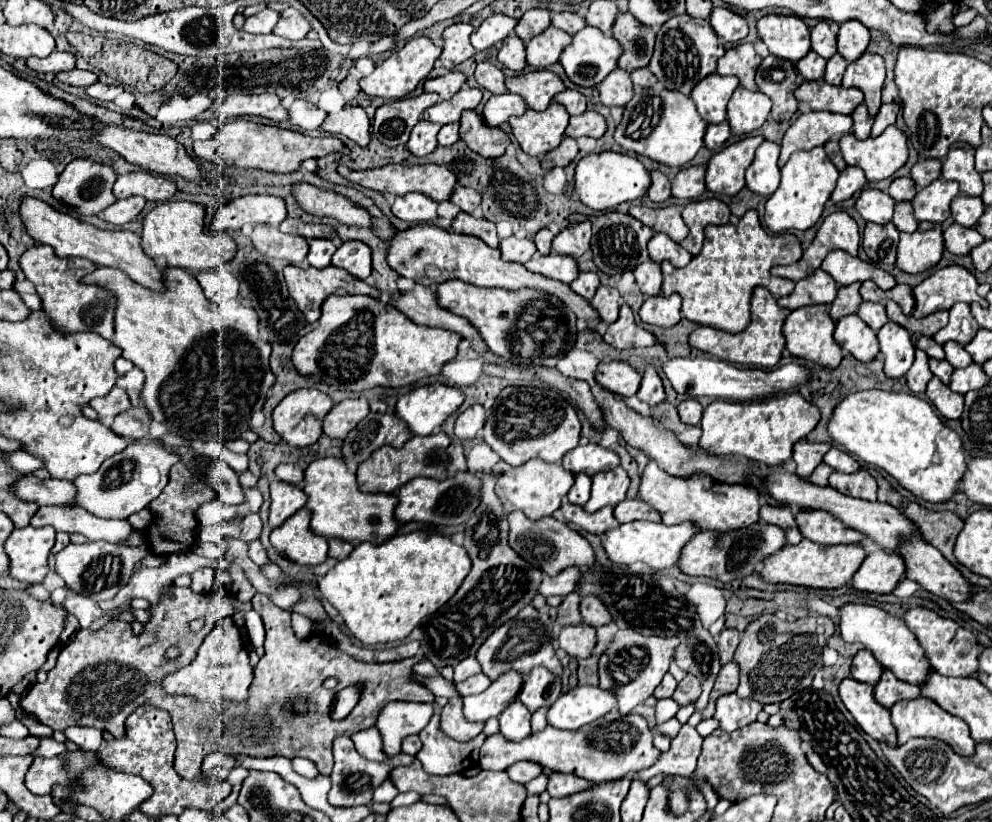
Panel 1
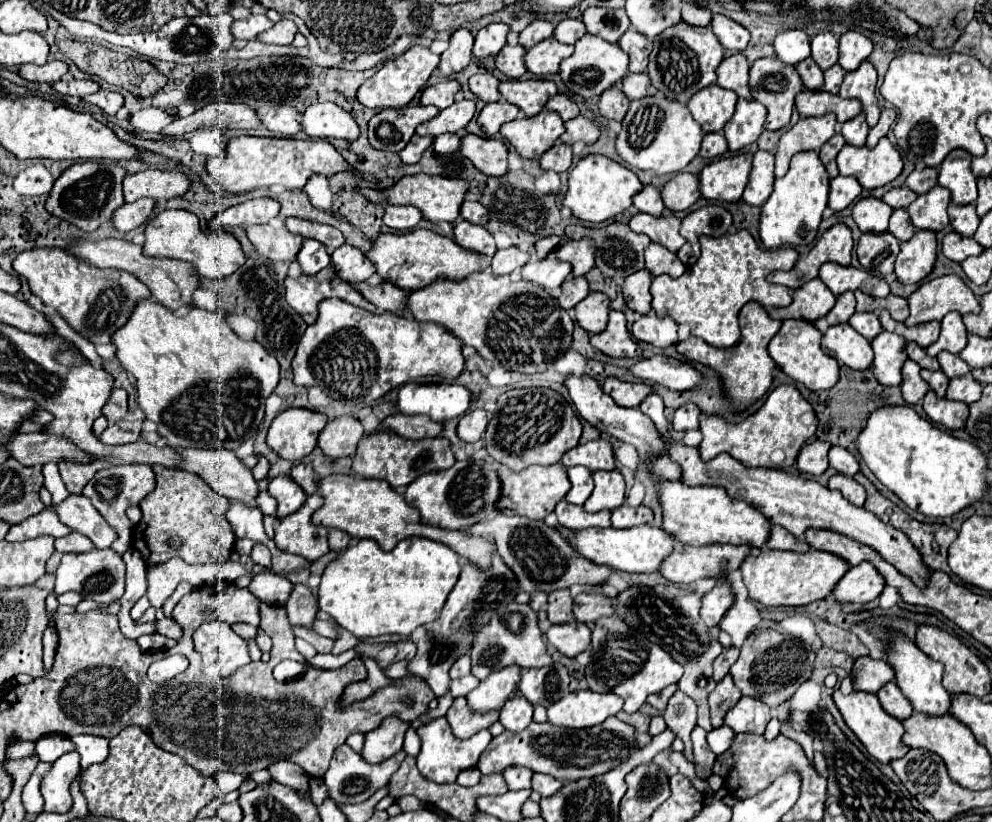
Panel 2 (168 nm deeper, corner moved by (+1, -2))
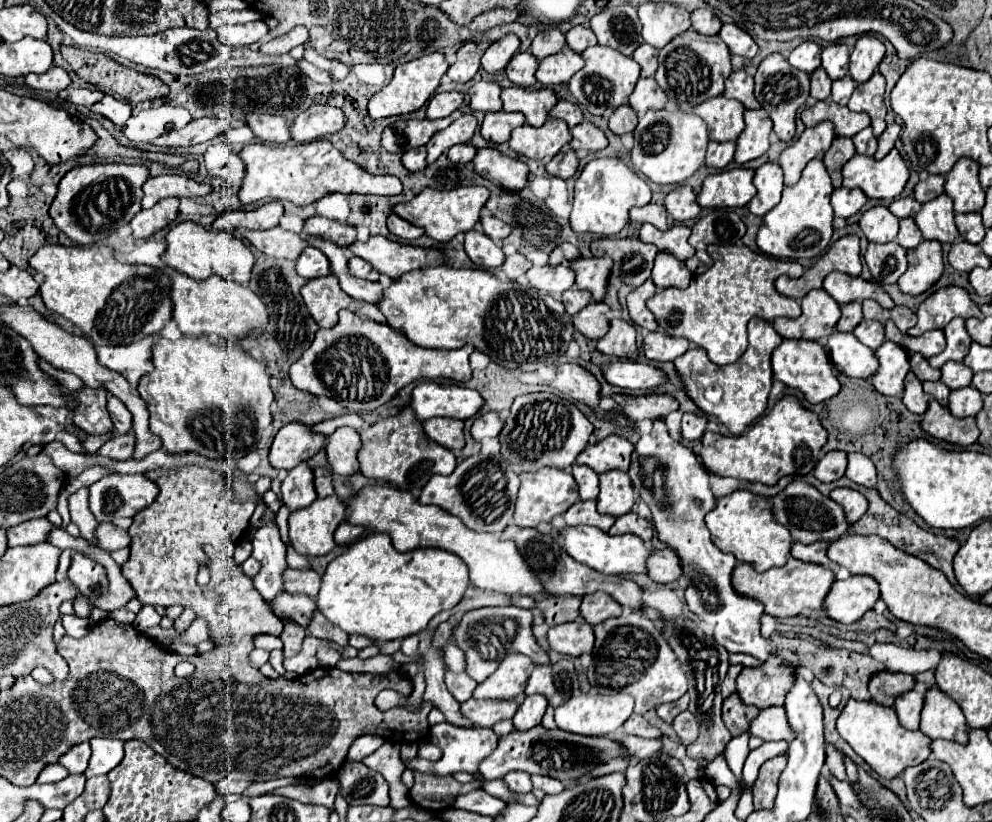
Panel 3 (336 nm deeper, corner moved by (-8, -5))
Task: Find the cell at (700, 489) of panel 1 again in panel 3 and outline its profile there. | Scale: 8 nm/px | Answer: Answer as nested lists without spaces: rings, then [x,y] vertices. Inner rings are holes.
[[[734,491],[716,499],[716,507],[706,513],[706,527],[712,533],[712,541],[718,549],[736,555],[736,559],[752,563],[758,571],[786,565],[790,557],[792,537],[784,525],[778,525],[770,515],[770,503],[750,491]]]

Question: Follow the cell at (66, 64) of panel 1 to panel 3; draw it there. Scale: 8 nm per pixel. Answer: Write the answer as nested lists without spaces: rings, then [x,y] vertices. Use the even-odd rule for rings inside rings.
[[[52,67],[50,71],[36,75],[30,73],[26,75],[26,85],[32,89],[42,89],[42,91],[62,91],[70,85],[70,75],[64,67]]]

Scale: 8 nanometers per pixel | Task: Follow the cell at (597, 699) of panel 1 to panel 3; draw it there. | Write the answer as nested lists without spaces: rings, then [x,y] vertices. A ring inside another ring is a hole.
[[[580,693],[570,697],[564,705],[554,709],[554,719],[558,729],[578,733],[578,735],[610,735],[632,715],[634,699],[626,693],[600,695],[600,693]]]

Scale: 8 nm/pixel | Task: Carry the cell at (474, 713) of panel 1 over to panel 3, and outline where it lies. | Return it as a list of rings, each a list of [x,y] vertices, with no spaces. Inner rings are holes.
[[[526,655],[504,657],[498,669],[476,687],[474,699],[492,699],[492,701],[514,701],[524,695],[524,687],[532,669],[532,661]]]

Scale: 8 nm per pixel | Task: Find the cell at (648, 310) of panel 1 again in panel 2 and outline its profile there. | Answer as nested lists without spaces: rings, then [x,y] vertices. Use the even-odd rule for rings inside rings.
[[[655,312],[641,316],[633,324],[631,334],[637,342],[647,342],[657,348],[669,348],[677,344],[677,324],[671,318],[659,318]]]

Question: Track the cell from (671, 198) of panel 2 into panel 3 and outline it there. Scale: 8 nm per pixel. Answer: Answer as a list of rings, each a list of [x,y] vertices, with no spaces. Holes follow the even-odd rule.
[[[680,185],[674,191],[670,191],[666,201],[664,201],[664,207],[674,217],[674,221],[680,221],[680,223],[694,219],[700,213],[696,193],[690,185]]]

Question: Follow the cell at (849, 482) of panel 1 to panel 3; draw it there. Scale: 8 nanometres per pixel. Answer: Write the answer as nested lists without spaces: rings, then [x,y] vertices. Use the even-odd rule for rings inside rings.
[[[836,487],[830,493],[830,497],[844,507],[844,513],[846,513],[850,523],[856,523],[866,513],[866,509],[868,509],[866,497],[860,491],[850,489],[850,487]]]

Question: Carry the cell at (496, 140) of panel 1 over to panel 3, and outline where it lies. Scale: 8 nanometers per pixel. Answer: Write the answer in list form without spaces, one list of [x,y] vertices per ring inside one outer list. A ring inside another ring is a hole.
[[[494,147],[476,151],[472,159],[478,175],[490,179],[494,185],[504,189],[522,189],[528,179],[528,167],[516,157],[508,157]]]

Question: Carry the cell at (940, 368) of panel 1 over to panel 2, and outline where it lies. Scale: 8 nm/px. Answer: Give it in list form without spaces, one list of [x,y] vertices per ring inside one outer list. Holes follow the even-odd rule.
[[[921,370],[921,378],[929,384],[929,388],[931,388],[939,398],[945,396],[945,390],[947,390],[947,382],[949,382],[949,378],[947,378],[941,370],[939,370],[939,372]]]

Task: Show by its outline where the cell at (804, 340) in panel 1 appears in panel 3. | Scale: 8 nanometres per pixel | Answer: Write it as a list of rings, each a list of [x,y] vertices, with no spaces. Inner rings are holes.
[[[784,339],[772,353],[772,371],[774,379],[782,381],[788,387],[800,389],[810,403],[822,403],[840,391],[840,381],[836,377],[828,351],[818,341]]]

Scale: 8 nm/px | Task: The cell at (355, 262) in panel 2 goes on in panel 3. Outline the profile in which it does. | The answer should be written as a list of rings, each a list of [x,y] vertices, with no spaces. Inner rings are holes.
[[[356,255],[350,257],[348,267],[350,267],[350,273],[352,273],[354,277],[362,277],[362,279],[368,279],[368,281],[376,281],[376,279],[380,277],[380,273],[378,273],[368,261],[364,261],[364,259],[356,257]]]

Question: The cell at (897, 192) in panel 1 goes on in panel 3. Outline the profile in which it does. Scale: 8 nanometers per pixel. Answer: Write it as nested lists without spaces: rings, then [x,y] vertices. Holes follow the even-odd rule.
[[[898,197],[892,201],[892,205],[888,207],[898,219],[904,219],[904,217],[914,217],[918,211],[920,211],[920,203],[914,199],[914,197]]]

